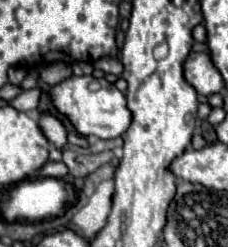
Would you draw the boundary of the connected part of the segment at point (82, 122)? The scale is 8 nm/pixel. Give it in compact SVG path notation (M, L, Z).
M69 77L67 81L55 85L51 89L55 107L71 119L71 123L83 137L97 137L97 139L121 137L129 129L129 123L133 119L133 115L127 107L125 95L107 79L97 79L97 83L101 87L97 91L93 91L91 81L95 81L95 79L93 77Z

